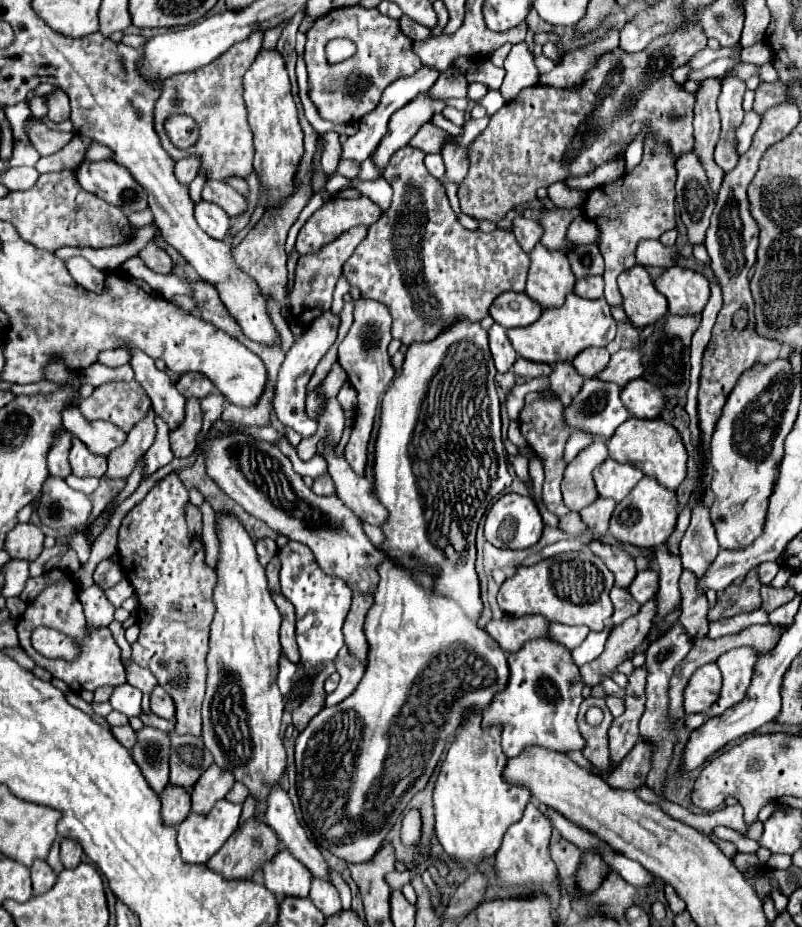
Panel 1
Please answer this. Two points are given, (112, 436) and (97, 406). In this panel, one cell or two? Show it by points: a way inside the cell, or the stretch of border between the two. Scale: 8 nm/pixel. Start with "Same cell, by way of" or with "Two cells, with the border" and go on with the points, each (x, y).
Two cells, with the border (79, 407), (81, 415), (87, 421), (107, 420), (110, 421), (112, 424), (119, 426), (120, 428), (122, 428), (122, 430), (125, 430), (127, 433)

